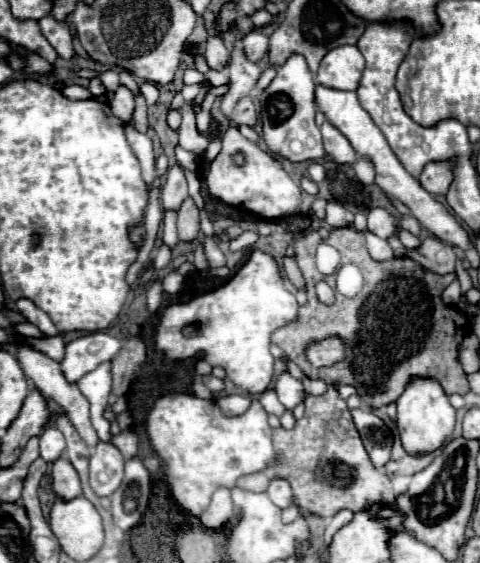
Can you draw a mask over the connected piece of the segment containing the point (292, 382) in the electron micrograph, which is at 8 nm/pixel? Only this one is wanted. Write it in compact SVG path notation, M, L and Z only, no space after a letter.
M282 372L276 380L276 386L274 386L280 402L292 410L296 404L300 404L304 400L304 388L302 388L302 382L292 378L288 372Z

